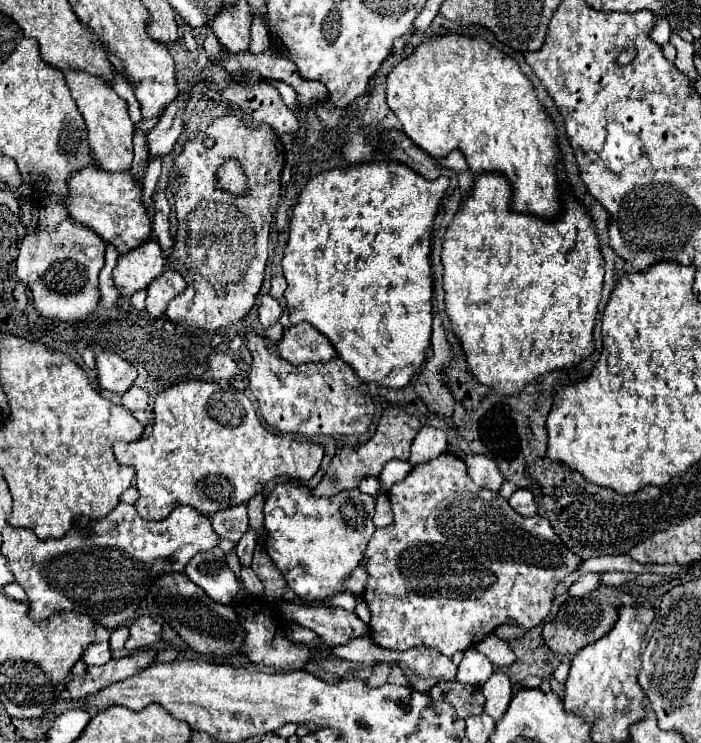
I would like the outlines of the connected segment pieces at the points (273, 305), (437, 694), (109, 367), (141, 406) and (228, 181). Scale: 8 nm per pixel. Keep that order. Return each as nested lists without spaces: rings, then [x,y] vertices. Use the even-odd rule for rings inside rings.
[[[268,292],[262,294],[262,298],[260,298],[260,306],[258,306],[258,316],[260,316],[262,326],[270,326],[270,324],[278,322],[280,314],[282,314],[280,300],[274,298],[274,296],[270,296]]]
[[[456,680],[452,682],[438,682],[434,686],[434,700],[444,700],[450,702],[460,718],[476,716],[484,712],[484,696],[480,688],[470,686],[470,684],[460,684]]]
[[[106,350],[96,356],[96,372],[100,388],[116,394],[124,394],[138,376],[132,364],[122,360],[116,352],[106,352]]]
[[[132,386],[124,396],[122,396],[122,404],[128,410],[146,410],[148,408],[148,392],[144,388]]]
[[[226,162],[224,166],[220,166],[218,180],[220,180],[220,186],[232,194],[242,194],[246,190],[244,172],[236,162]]]

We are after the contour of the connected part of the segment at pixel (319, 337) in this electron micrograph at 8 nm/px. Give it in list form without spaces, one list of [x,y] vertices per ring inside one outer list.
[[[300,322],[290,328],[284,328],[282,338],[276,342],[280,358],[290,364],[304,362],[328,362],[336,356],[330,342],[314,326]]]

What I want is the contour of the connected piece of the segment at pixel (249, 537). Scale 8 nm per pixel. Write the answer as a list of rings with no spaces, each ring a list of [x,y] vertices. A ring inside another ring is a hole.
[[[248,528],[246,536],[242,536],[240,542],[236,544],[236,554],[238,554],[238,558],[240,558],[240,562],[242,562],[244,568],[250,568],[250,564],[252,564],[254,544],[256,544],[256,536],[254,536],[254,532]]]

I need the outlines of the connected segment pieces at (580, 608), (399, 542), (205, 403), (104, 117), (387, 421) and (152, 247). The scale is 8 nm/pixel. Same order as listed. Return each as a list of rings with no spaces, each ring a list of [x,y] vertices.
[[[600,586],[594,592],[590,592],[584,598],[568,598],[566,604],[560,608],[560,612],[556,614],[556,618],[548,624],[544,624],[542,628],[542,638],[546,642],[546,646],[554,652],[562,652],[562,654],[572,654],[576,650],[580,650],[582,646],[602,638],[616,622],[616,614],[620,606],[630,606],[636,604],[636,598],[632,598],[628,592],[618,590],[618,588],[608,588],[608,586]]]
[[[448,452],[440,454],[434,460],[428,460],[424,464],[414,466],[414,470],[402,482],[398,482],[398,484],[394,484],[390,488],[388,498],[390,498],[392,512],[394,512],[394,524],[390,524],[390,526],[386,526],[382,530],[376,530],[372,540],[370,540],[368,550],[364,554],[364,558],[368,560],[368,576],[370,576],[368,584],[364,588],[364,600],[368,602],[368,608],[372,612],[370,636],[372,636],[374,642],[378,642],[378,646],[382,646],[386,650],[404,652],[404,650],[412,650],[412,648],[418,648],[418,646],[426,646],[426,648],[434,648],[440,654],[452,658],[456,652],[476,646],[482,638],[492,634],[500,624],[512,622],[516,626],[522,626],[524,630],[530,630],[530,628],[538,626],[548,616],[552,600],[554,600],[556,586],[564,578],[572,576],[580,568],[580,564],[584,562],[578,554],[574,554],[572,550],[568,550],[562,544],[562,540],[554,532],[550,520],[546,520],[544,516],[532,516],[532,518],[520,516],[518,512],[512,510],[508,500],[502,498],[498,492],[492,492],[492,490],[476,486],[472,482],[472,478],[468,476],[464,460],[460,460],[460,458],[456,458],[456,456],[448,454]]]
[[[190,380],[162,390],[154,400],[154,424],[150,436],[128,444],[116,442],[114,454],[120,464],[136,468],[136,488],[140,498],[134,506],[138,514],[144,520],[162,520],[178,504],[192,506],[204,516],[212,516],[242,502],[246,504],[252,496],[262,492],[268,480],[278,476],[310,480],[320,468],[324,448],[316,442],[296,440],[292,436],[282,438],[268,432],[260,424],[254,406],[244,392],[222,382]]]
[[[66,70],[66,84],[72,92],[72,98],[78,104],[78,110],[88,126],[88,146],[94,164],[106,172],[128,172],[132,166],[132,134],[134,122],[128,114],[128,102],[120,98],[114,88],[104,82],[100,76],[82,72],[82,70]]]
[[[390,408],[390,410],[384,410],[380,422],[378,422],[378,428],[376,428],[376,434],[364,444],[360,446],[358,450],[352,450],[352,448],[342,448],[336,452],[336,456],[332,458],[330,462],[330,468],[326,470],[322,482],[312,490],[314,496],[332,496],[340,490],[350,490],[350,488],[356,488],[360,484],[362,478],[366,476],[378,476],[382,466],[392,460],[392,458],[398,458],[398,460],[408,460],[410,458],[410,444],[414,440],[414,436],[418,434],[420,430],[420,420],[416,416],[410,416],[398,408]]]
[[[148,238],[148,242],[142,242],[142,246],[120,254],[118,264],[112,272],[112,280],[120,296],[130,298],[134,292],[146,288],[148,282],[162,274],[164,268],[166,260],[162,256],[160,244],[154,238]]]

